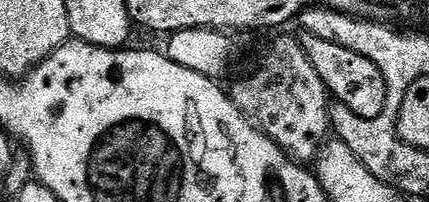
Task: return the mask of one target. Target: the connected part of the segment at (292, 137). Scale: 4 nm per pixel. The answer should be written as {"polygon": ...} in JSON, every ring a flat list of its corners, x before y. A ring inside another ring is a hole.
{"polygon":[[286,34,275,35,278,36,275,40,268,41,255,54,246,73,228,88,228,95,255,128,280,145,291,160,306,166,317,157,331,135,332,100,324,82,320,82,320,74,308,62,301,39,297,35,282,35]]}

